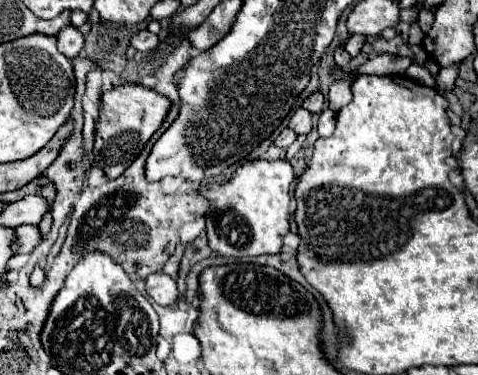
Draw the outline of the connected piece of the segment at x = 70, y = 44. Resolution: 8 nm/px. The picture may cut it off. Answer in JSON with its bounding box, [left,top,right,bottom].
[57,26,83,58]

